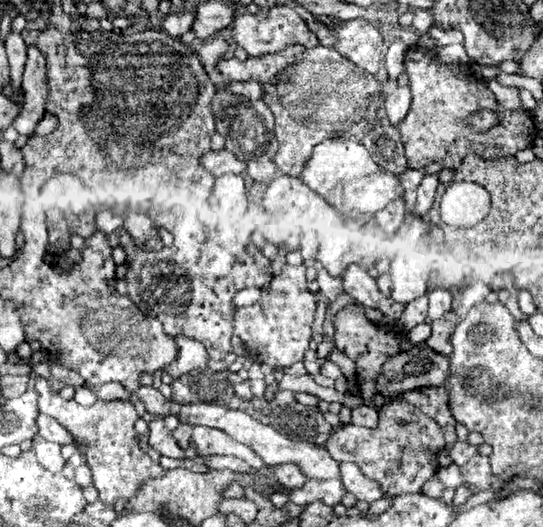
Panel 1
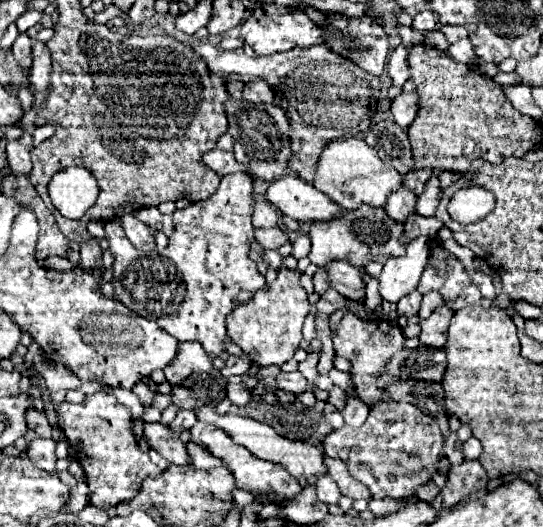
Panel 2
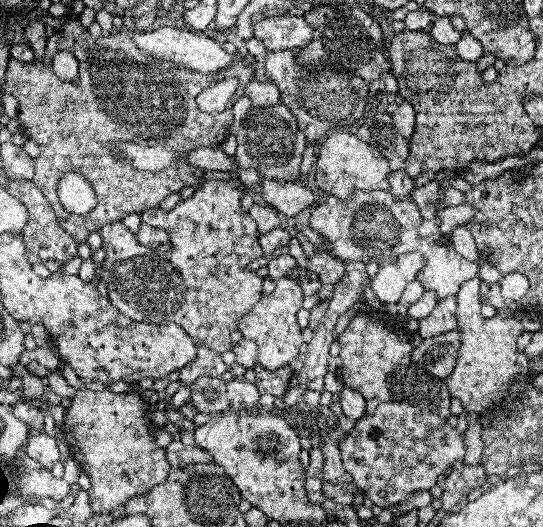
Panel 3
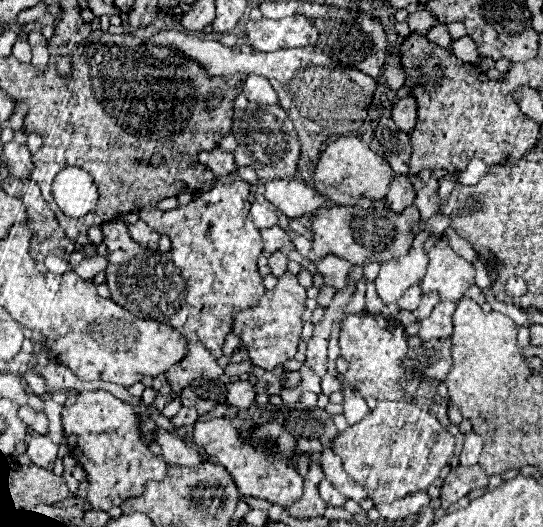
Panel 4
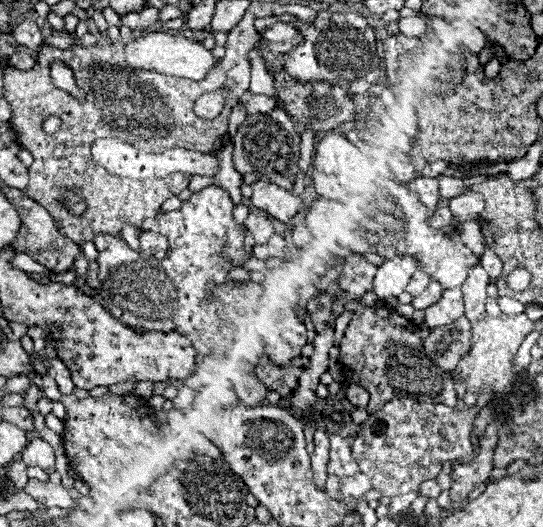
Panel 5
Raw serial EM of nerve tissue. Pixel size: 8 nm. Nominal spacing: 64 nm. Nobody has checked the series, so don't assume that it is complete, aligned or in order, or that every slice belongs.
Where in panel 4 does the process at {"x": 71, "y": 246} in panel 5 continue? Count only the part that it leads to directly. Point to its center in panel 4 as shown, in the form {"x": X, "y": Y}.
{"x": 46, "y": 239}

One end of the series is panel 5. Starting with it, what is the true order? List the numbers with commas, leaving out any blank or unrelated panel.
5, 3, 4, 2, 1

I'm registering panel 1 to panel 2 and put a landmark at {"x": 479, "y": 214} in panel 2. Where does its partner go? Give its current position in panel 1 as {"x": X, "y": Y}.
{"x": 471, "y": 214}

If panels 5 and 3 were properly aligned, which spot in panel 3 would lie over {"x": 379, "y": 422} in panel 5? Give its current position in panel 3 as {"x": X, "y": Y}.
{"x": 374, "y": 428}

